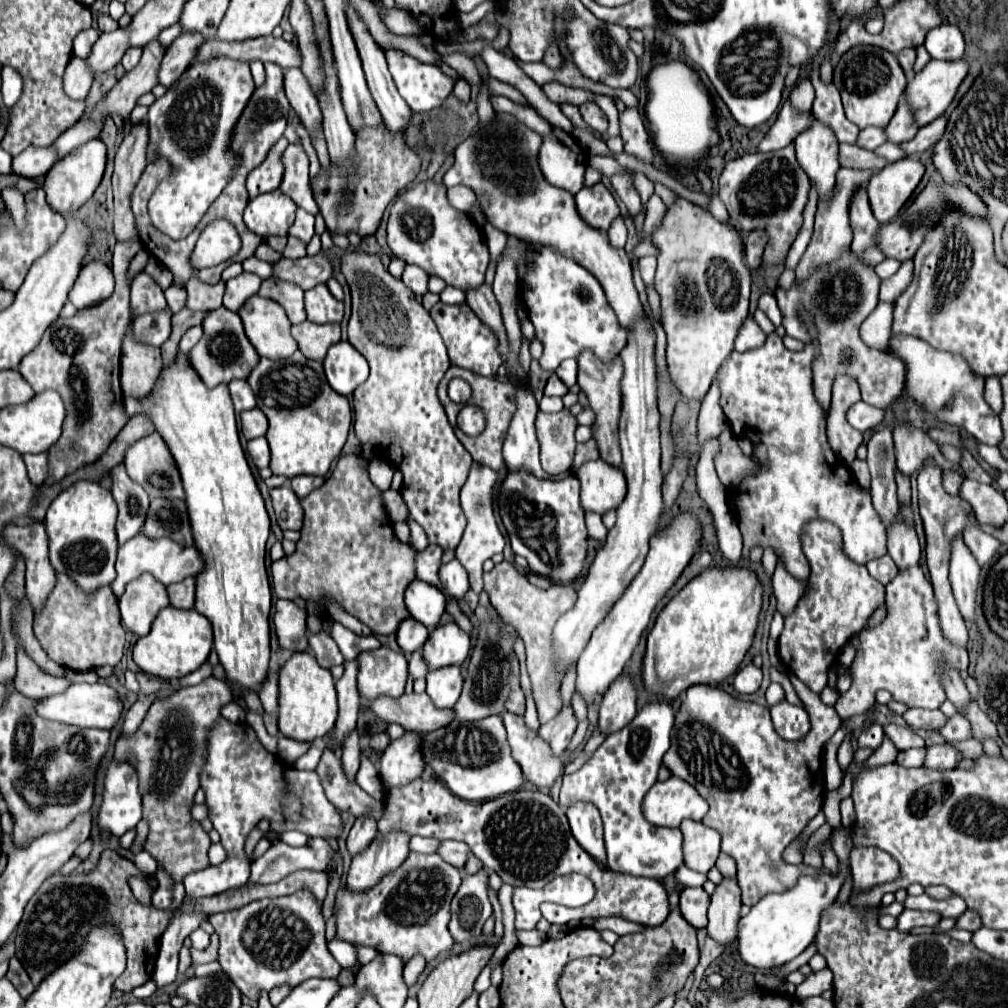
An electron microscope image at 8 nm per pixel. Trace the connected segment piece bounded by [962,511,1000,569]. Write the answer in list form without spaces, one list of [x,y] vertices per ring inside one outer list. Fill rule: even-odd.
[[[970,511],[972,523],[964,527],[964,543],[970,547],[970,551],[974,553],[974,557],[978,559],[982,569],[990,569],[990,565],[994,563],[994,559],[1000,557],[1000,543],[996,537],[984,533],[980,529],[980,523],[974,515],[974,511]]]

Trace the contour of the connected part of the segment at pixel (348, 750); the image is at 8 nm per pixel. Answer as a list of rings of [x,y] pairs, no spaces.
[[[356,729],[350,731],[350,735],[346,735],[346,743],[342,743],[342,763],[348,779],[354,781],[360,765],[360,735]]]

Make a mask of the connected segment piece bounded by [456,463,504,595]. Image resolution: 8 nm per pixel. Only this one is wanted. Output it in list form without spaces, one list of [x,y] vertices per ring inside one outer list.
[[[474,463],[472,469],[470,469],[470,475],[468,475],[468,481],[460,491],[460,503],[462,503],[464,515],[468,519],[468,525],[466,525],[466,531],[462,535],[460,545],[456,547],[456,559],[468,571],[470,589],[476,595],[480,595],[480,591],[482,591],[482,563],[486,559],[490,559],[492,555],[502,553],[502,549],[504,549],[504,537],[498,531],[494,511],[492,511],[492,487],[494,487],[496,479],[498,479],[498,473],[494,473],[488,467],[482,467],[482,465]]]

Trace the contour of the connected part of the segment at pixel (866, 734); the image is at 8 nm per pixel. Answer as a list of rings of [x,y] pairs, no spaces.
[[[874,723],[868,727],[864,727],[862,735],[858,737],[858,747],[860,749],[872,749],[872,751],[876,751],[882,745],[884,735],[883,728],[879,724]]]

